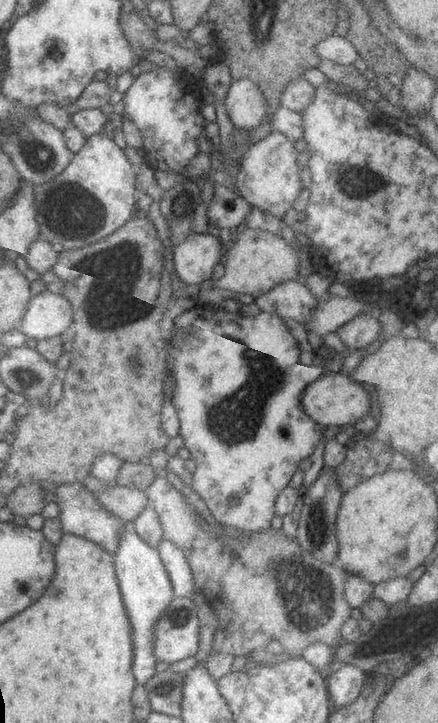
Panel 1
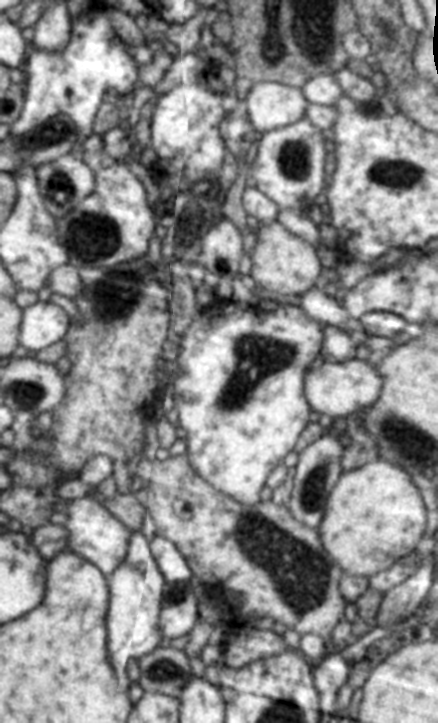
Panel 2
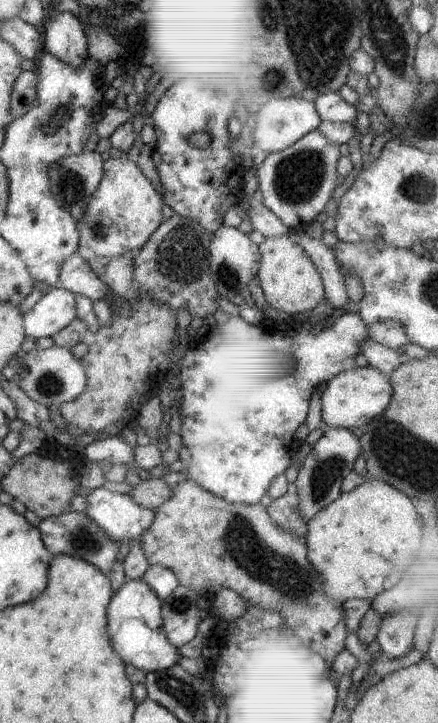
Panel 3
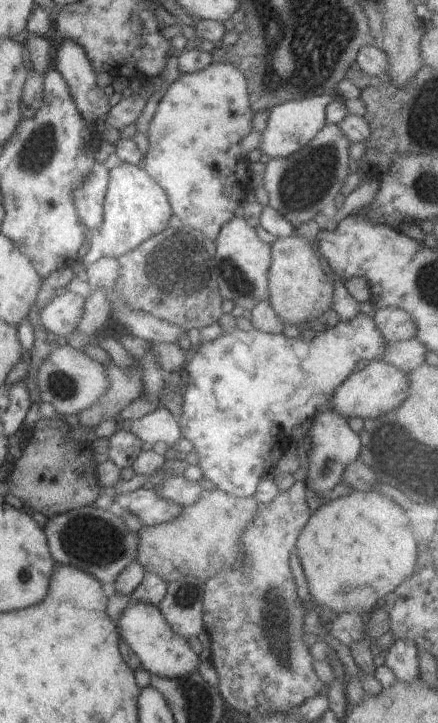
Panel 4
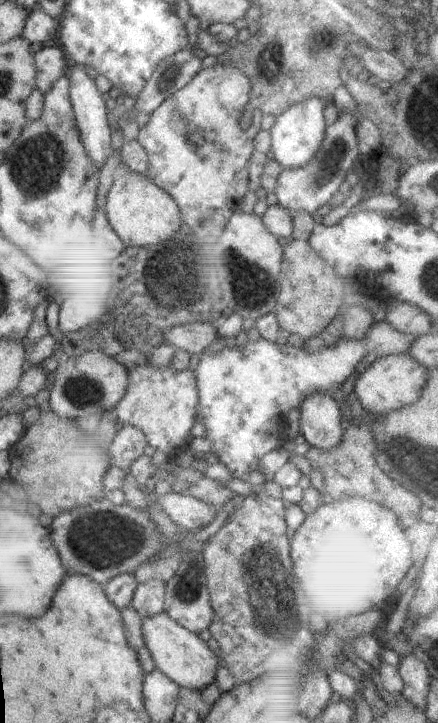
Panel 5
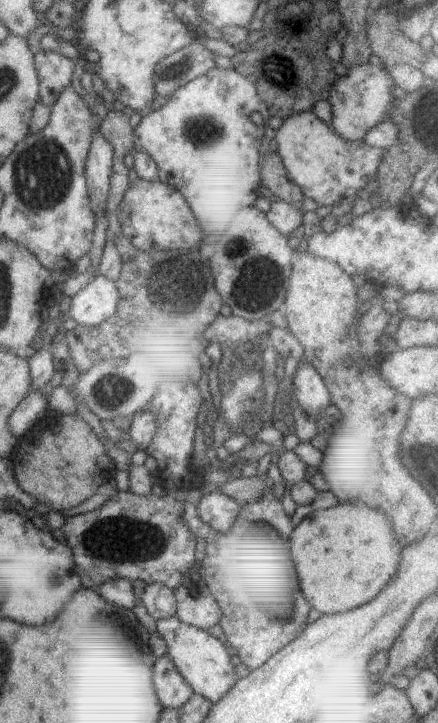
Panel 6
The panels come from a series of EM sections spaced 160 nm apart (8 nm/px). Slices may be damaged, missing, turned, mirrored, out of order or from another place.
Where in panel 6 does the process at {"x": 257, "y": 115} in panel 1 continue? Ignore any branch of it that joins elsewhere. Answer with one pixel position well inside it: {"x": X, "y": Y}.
{"x": 328, "y": 169}

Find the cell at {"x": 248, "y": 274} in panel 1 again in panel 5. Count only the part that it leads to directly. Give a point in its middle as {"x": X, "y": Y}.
{"x": 311, "y": 294}

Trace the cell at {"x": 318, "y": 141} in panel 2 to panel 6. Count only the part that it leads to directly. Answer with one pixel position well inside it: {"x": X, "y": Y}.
{"x": 360, "y": 98}

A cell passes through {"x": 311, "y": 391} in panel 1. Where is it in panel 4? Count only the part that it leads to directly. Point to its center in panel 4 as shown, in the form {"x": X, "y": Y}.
{"x": 367, "y": 394}

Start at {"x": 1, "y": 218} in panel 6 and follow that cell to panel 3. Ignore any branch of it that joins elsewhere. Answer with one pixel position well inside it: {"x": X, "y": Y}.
{"x": 44, "y": 235}

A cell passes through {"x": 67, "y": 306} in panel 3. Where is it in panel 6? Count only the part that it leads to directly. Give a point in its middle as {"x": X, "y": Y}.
{"x": 93, "y": 304}

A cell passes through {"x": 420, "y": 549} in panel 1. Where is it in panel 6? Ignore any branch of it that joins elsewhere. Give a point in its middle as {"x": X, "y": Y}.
{"x": 343, "y": 557}

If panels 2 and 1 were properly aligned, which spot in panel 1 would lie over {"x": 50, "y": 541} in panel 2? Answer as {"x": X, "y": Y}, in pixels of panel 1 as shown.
{"x": 64, "y": 532}

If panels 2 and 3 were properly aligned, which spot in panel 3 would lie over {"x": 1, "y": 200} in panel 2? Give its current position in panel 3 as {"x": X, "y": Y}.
{"x": 2, "y": 186}

